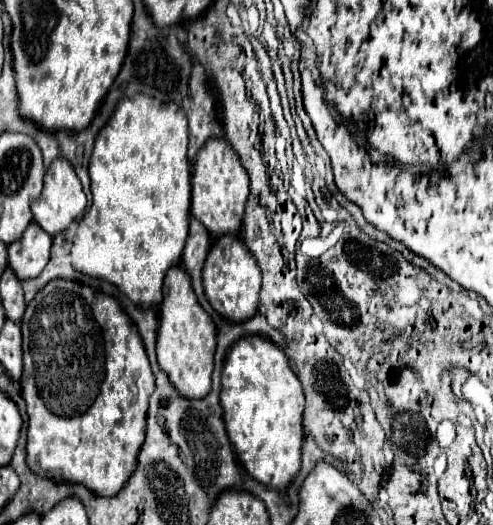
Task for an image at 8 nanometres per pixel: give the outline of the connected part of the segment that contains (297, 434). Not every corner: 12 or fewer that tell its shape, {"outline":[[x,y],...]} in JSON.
{"outline":[[269,338],[221,372],[239,462],[285,492],[301,466],[301,382]]}

